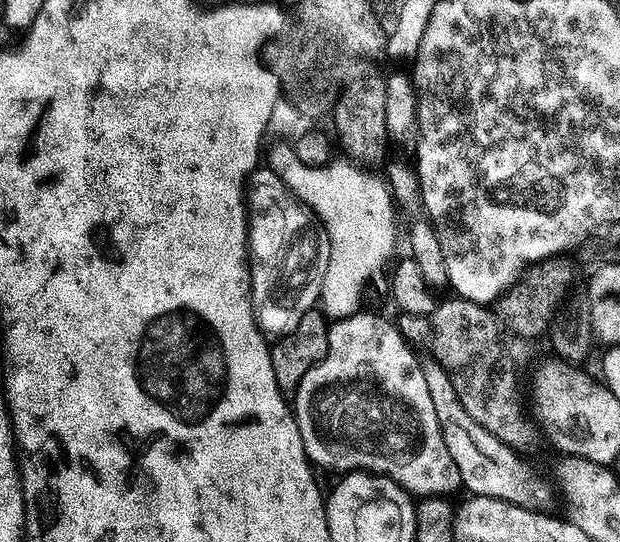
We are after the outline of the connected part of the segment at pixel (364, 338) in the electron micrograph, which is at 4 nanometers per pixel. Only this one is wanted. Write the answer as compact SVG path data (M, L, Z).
M361 310L352 316L347 316L341 320L335 321L328 329L328 349L322 358L310 370L306 370L306 378L298 386L294 394L294 411L298 430L302 434L304 449L308 455L309 461L317 469L329 468L335 474L347 474L350 472L372 472L375 476L385 476L390 478L398 486L402 486L408 493L416 498L425 497L447 497L448 492L461 487L458 466L454 466L454 458L450 458L450 450L446 450L446 442L442 438L442 430L438 426L438 414L434 414L434 402L430 399L430 390L426 387L426 374L422 367L420 358L416 358L413 345L404 339L399 327L392 324L384 316L379 316L376 312L367 312Z

